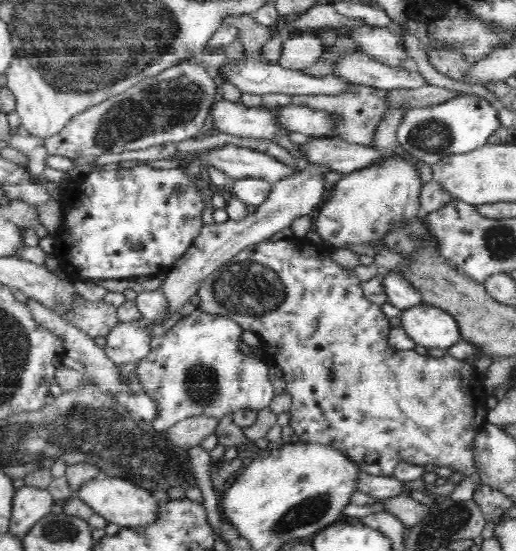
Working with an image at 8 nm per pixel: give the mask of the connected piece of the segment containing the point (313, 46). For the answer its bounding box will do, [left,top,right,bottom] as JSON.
[276,31,326,70]

